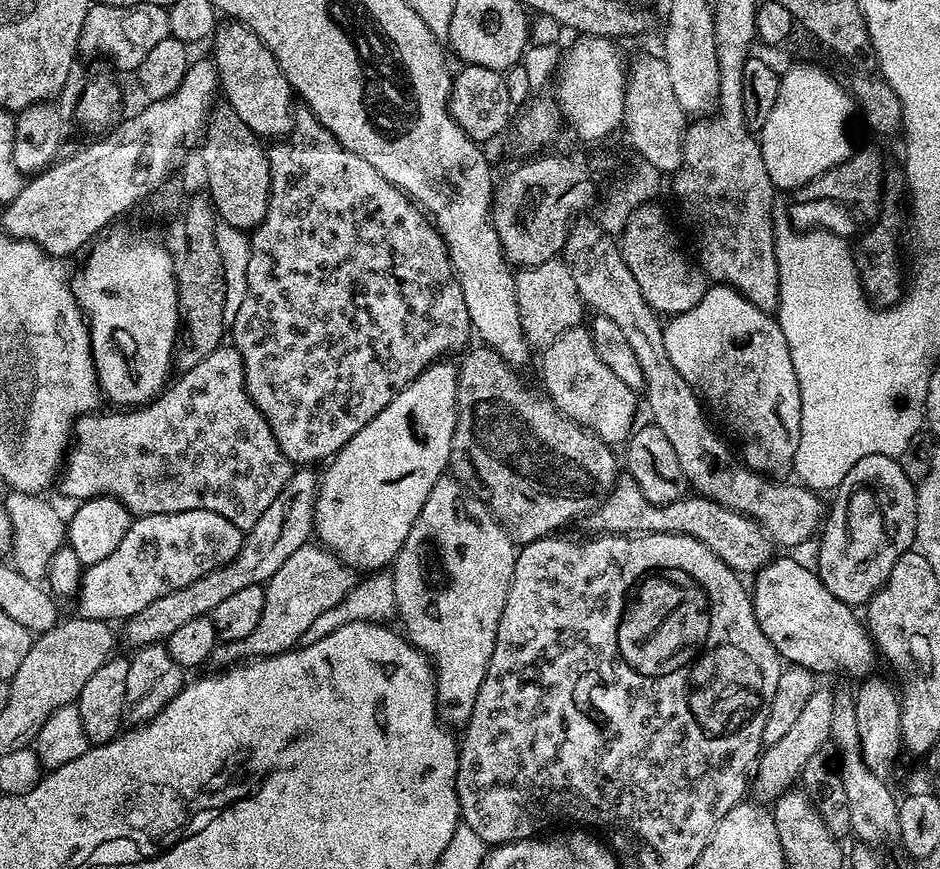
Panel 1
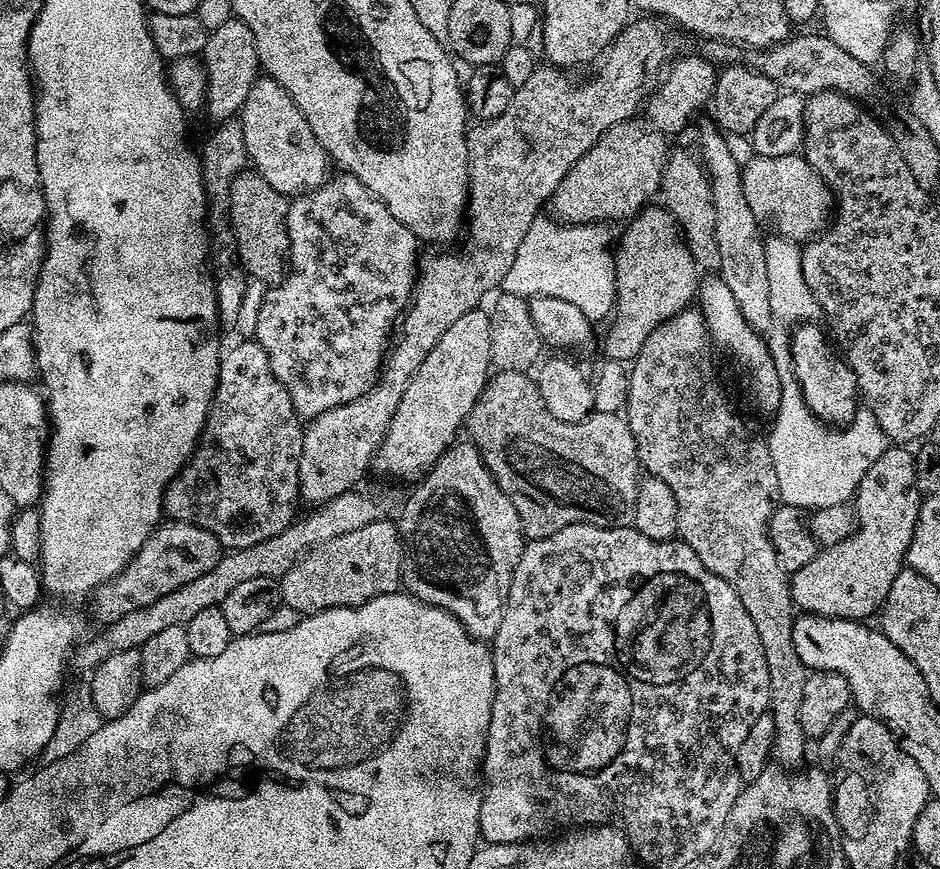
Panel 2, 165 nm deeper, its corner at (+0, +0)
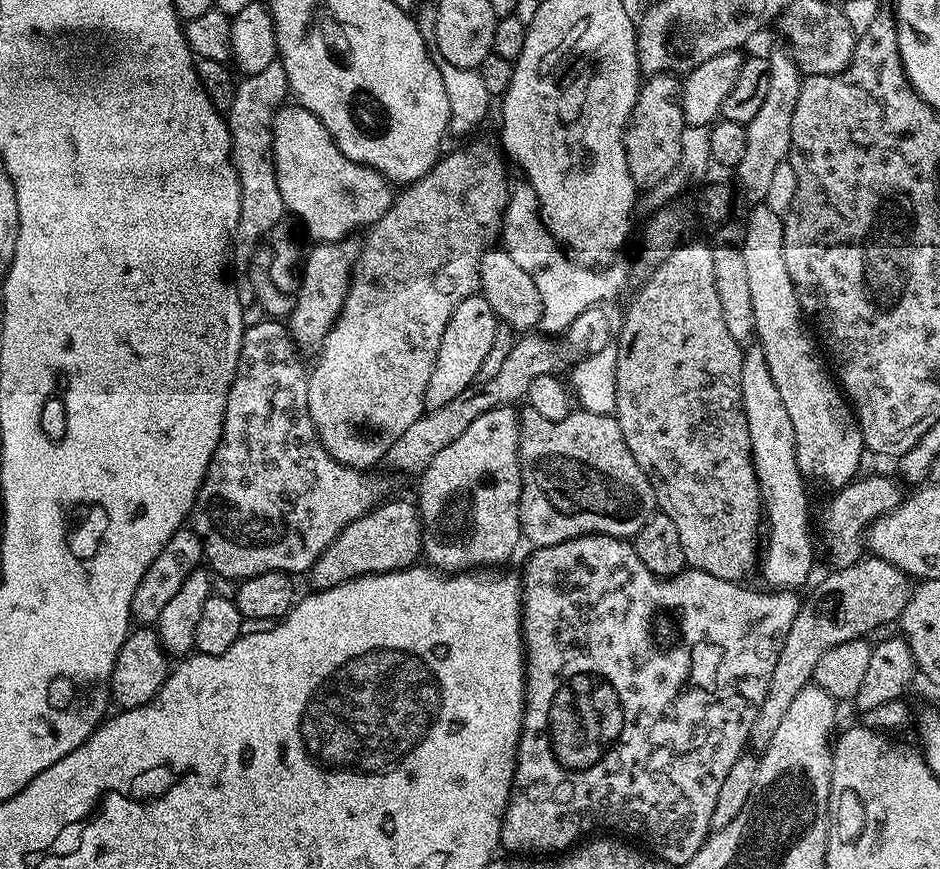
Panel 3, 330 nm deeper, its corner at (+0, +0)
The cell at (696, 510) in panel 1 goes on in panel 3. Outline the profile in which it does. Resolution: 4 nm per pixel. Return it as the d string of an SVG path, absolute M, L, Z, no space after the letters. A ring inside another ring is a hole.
M868 476L865 480L857 478L831 493L832 501L820 520L820 528L825 532L824 548L828 551L828 560L833 569L845 568L862 559L862 537L870 525L887 512L893 512L906 495L905 489L900 489L901 481L896 480L888 476Z

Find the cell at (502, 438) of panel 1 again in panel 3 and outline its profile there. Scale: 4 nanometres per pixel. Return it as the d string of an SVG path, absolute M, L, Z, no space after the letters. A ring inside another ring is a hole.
M525 407L520 417L520 530L525 541L528 540L536 548L554 546L558 542L573 540L579 536L618 536L634 538L646 526L646 522L656 511L656 495L652 484L646 478L642 466L634 462L634 454L630 454L630 446L626 446L626 438L622 438L622 426L618 426L615 415L594 414L583 410L573 410L562 422L550 422L550 418L542 418L542 414L533 408Z

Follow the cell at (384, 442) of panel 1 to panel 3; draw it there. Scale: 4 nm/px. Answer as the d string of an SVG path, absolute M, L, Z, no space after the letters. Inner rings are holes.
M477 294L458 302L458 310L454 310L450 322L446 322L446 334L442 334L442 346L438 346L438 358L434 362L433 372L430 373L430 386L427 387L424 395L425 405L429 409L441 408L446 406L446 402L454 402L454 398L469 391L477 383L476 375L486 359L486 354L494 346L497 327L498 321L494 310L490 306L490 302L486 302L483 294Z

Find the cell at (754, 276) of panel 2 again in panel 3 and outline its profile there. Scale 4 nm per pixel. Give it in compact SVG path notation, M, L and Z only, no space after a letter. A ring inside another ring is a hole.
M752 346L745 351L744 361L742 362L742 406L746 414L746 426L750 426L750 446L752 447L752 461L754 462L754 470L758 478L758 486L760 487L760 499L762 501L762 516L766 521L766 539L762 544L762 559L758 564L758 572L764 575L764 580L769 589L772 590L800 590L804 583L809 583L808 575L812 572L812 536L808 533L808 492L806 481L800 474L800 467L796 461L796 443L794 442L794 426L790 422L790 414L786 411L786 405L782 403L782 394L778 394L778 386L774 386L774 378L770 378L770 366L766 366L766 358L764 352L759 346Z

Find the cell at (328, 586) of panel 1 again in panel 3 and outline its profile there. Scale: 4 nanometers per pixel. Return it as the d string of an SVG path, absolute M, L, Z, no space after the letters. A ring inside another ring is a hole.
M385 499L376 505L372 511L362 518L350 522L340 531L340 537L330 546L326 546L324 553L314 562L310 573L311 587L319 590L333 588L342 582L350 582L359 576L373 576L379 572L396 572L400 568L413 567L421 559L424 550L424 524L420 520L420 509L408 500Z

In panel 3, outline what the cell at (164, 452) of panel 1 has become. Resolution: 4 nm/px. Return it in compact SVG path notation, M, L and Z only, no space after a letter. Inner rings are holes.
M265 318L262 322L258 322L258 326L250 326L244 329L236 381L230 386L230 394L226 402L224 433L220 439L220 445L216 447L214 458L210 462L206 478L198 490L190 517L192 531L200 535L207 567L217 577L219 577L218 575L225 576L226 579L232 580L231 582L249 580L251 576L266 574L267 572L311 573L314 562L318 562L318 558L324 553L326 546L330 546L330 542L334 542L340 537L340 531L350 522L354 522L372 511L386 496L378 477L368 476L372 474L338 462L328 453L326 446L322 446L322 442L316 433L314 422L310 418L310 406L308 405L308 378L310 372L307 367L304 369L304 360L300 355L302 355L301 349L296 341L293 340L292 333L288 331L287 327L279 319Z

